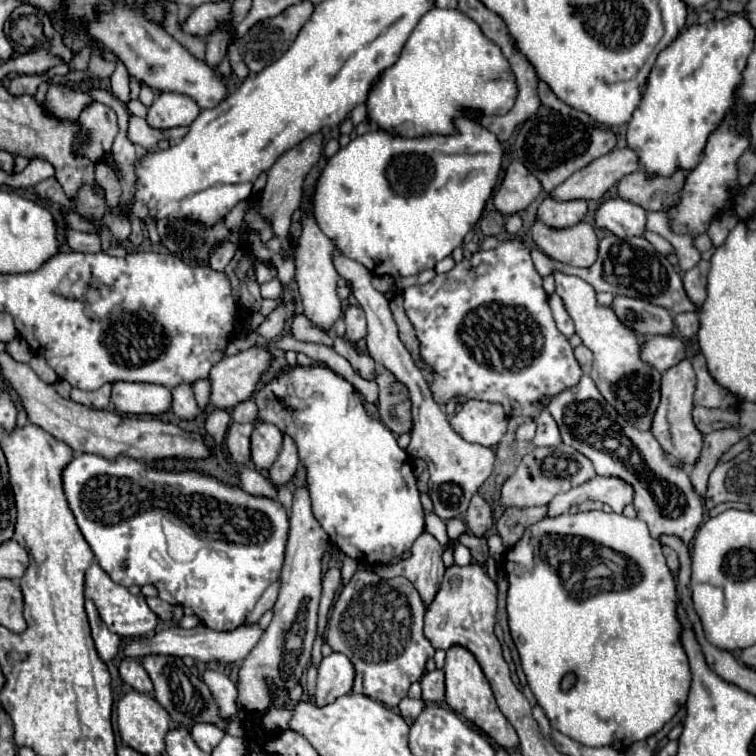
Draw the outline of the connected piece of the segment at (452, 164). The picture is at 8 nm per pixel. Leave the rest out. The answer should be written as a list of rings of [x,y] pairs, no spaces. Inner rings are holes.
[[[457,118],[455,124],[459,126],[457,134],[429,134],[421,138],[407,138],[377,128],[353,138],[347,146],[339,148],[339,152],[327,160],[321,176],[315,182],[313,216],[317,220],[317,226],[335,242],[343,256],[363,264],[375,276],[411,276],[421,270],[435,268],[439,260],[463,244],[465,234],[477,224],[485,202],[493,194],[497,176],[501,172],[503,146],[497,136],[483,128],[479,122]],[[471,138],[485,140],[479,152],[475,151],[477,143]]]

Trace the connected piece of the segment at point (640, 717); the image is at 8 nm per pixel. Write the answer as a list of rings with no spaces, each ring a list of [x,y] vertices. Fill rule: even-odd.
[[[589,510],[589,512],[577,512],[577,514],[559,514],[559,516],[545,516],[541,518],[531,532],[559,532],[559,534],[547,534],[547,536],[531,536],[531,544],[535,544],[535,550],[531,544],[527,544],[527,534],[506,552],[504,559],[504,568],[509,580],[509,590],[507,590],[507,614],[509,614],[509,628],[511,628],[511,636],[513,642],[519,650],[521,656],[521,666],[523,672],[527,676],[529,688],[533,690],[539,706],[547,712],[547,718],[551,720],[551,724],[555,724],[555,728],[559,728],[563,734],[571,736],[573,740],[579,740],[581,744],[587,746],[613,746],[619,750],[629,748],[633,742],[639,742],[643,738],[649,738],[649,734],[661,730],[665,726],[665,722],[669,722],[679,708],[687,702],[687,694],[689,694],[689,686],[691,686],[691,672],[689,662],[687,662],[687,654],[681,646],[681,626],[677,620],[677,592],[675,592],[675,582],[673,576],[665,564],[665,556],[661,552],[661,542],[655,540],[649,534],[647,524],[643,524],[637,518],[627,518],[623,514],[615,514],[615,512],[603,512],[603,510]],[[573,674],[575,676],[575,684],[563,692],[561,690],[561,680]]]

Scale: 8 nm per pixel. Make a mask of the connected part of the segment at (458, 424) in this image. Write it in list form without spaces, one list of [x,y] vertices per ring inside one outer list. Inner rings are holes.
[[[467,400],[465,406],[449,418],[451,428],[471,444],[495,446],[507,430],[507,416],[499,404]]]

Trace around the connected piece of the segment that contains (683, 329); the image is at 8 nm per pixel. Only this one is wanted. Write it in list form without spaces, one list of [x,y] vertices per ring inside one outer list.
[[[685,312],[675,318],[675,326],[683,338],[693,338],[699,330],[699,318],[695,312]]]

